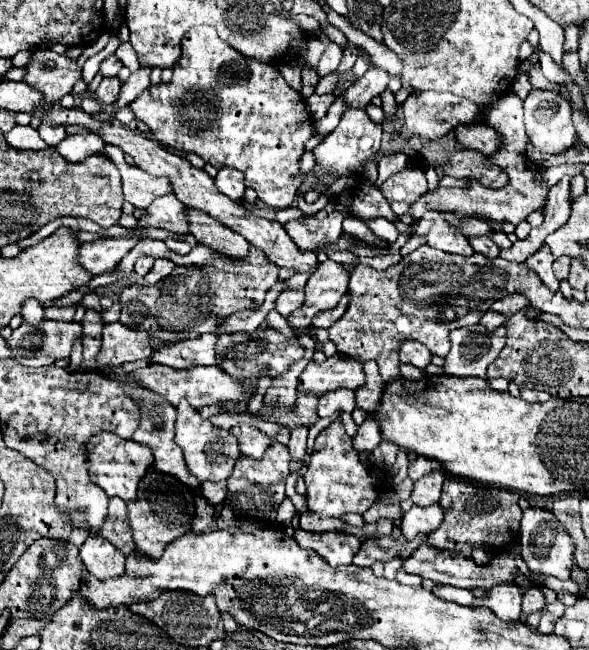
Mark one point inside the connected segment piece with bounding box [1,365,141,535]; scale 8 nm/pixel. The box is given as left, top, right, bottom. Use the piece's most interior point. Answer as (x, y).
(84, 403)

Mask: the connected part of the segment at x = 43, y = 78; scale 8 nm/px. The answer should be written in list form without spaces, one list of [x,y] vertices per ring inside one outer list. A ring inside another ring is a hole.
[[[37,49],[25,69],[27,73],[23,81],[35,87],[35,91],[39,91],[49,103],[69,95],[73,85],[81,79],[81,69],[73,59],[57,55],[49,49]]]

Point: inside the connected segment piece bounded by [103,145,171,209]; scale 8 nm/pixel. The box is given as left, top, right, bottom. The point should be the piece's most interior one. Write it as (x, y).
(140, 189)

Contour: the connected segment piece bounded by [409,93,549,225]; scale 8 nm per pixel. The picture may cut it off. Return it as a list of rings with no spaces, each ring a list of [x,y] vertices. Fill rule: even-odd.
[[[515,93],[503,95],[503,99],[499,99],[499,103],[495,103],[489,109],[485,123],[489,127],[493,127],[495,131],[499,131],[499,135],[501,135],[501,147],[497,149],[497,153],[489,155],[489,161],[491,161],[491,165],[503,167],[503,171],[509,177],[507,187],[501,187],[501,189],[483,187],[483,183],[479,183],[479,179],[467,179],[467,187],[461,187],[457,191],[449,191],[449,189],[429,191],[427,195],[423,195],[423,199],[417,199],[409,209],[415,221],[421,219],[425,211],[433,209],[433,211],[453,211],[457,215],[489,217],[493,221],[511,221],[513,225],[517,225],[531,211],[543,207],[549,189],[543,185],[535,185],[535,181],[541,181],[539,169],[535,163],[531,163],[531,169],[529,169],[521,157],[525,153],[525,145],[527,145],[527,135],[523,129],[523,101]]]

